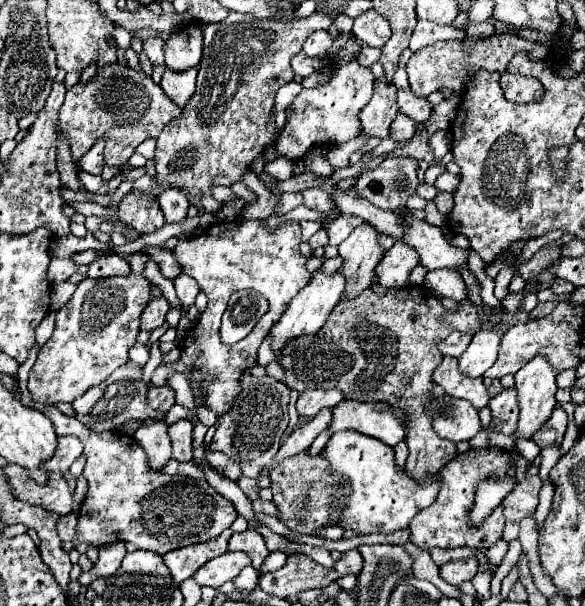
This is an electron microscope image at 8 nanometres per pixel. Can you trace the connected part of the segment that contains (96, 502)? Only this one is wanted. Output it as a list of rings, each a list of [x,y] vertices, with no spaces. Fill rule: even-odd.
[[[35,403],[31,407],[43,411],[53,421],[55,431],[59,435],[75,435],[85,445],[83,455],[85,455],[87,463],[83,469],[83,477],[89,483],[89,493],[87,493],[87,497],[79,509],[79,525],[77,525],[79,539],[75,541],[75,545],[83,543],[83,541],[93,543],[93,545],[107,545],[107,543],[115,543],[115,541],[131,541],[139,549],[163,555],[171,549],[211,541],[211,539],[219,537],[221,531],[225,531],[237,519],[235,505],[231,501],[227,501],[221,493],[217,493],[207,481],[191,479],[191,477],[183,477],[183,475],[171,477],[171,475],[165,475],[161,471],[153,471],[147,463],[145,451],[141,449],[141,445],[131,435],[125,435],[119,431],[89,433],[89,429],[85,429],[85,425],[79,425],[79,421],[75,421],[75,417],[63,415],[55,405],[47,407],[47,405]]]

